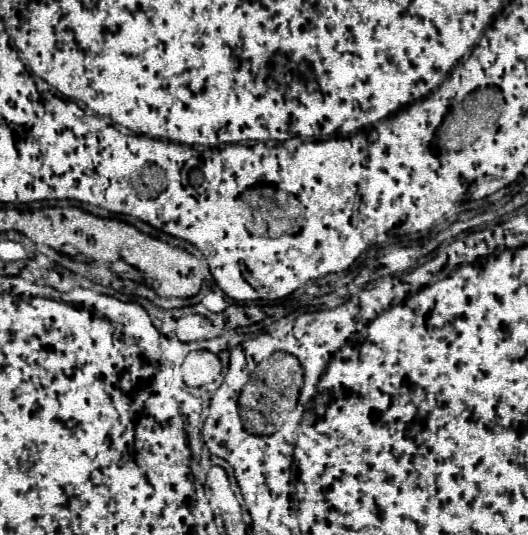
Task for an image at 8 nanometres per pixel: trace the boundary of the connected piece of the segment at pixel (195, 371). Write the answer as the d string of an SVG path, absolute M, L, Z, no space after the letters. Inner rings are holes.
M190 352L186 360L182 362L182 374L184 382L188 386L204 386L214 382L220 376L220 360L212 352Z

